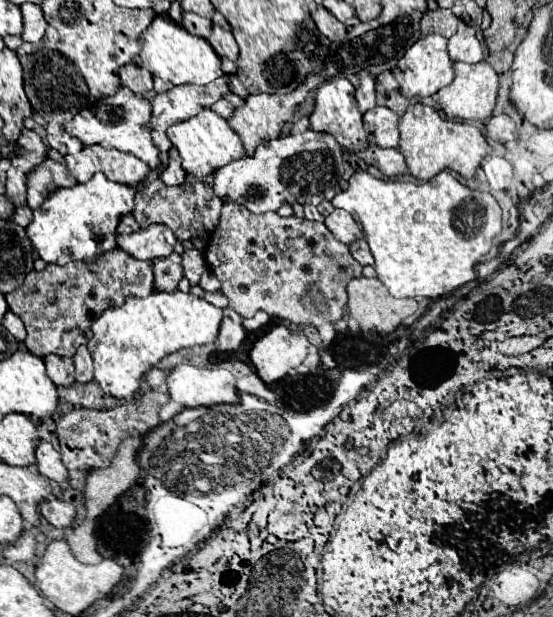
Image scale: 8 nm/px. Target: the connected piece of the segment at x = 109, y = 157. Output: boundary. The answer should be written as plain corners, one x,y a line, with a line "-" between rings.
102,145
84,147
80,153
66,155
64,159
78,183
86,183
94,173
100,171
110,181
136,187
150,173
150,167
138,157
116,149
104,149

